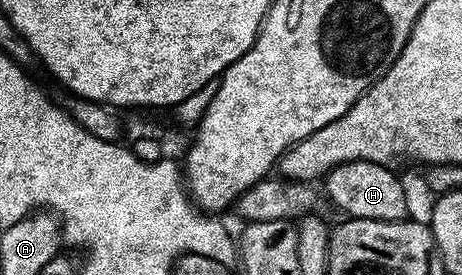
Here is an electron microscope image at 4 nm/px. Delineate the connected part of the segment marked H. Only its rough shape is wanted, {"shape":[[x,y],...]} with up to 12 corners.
{"shape":[[342,163],[322,186],[352,219],[403,221],[408,193],[387,165]]}

